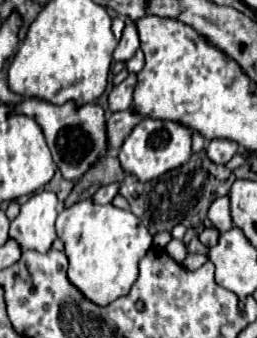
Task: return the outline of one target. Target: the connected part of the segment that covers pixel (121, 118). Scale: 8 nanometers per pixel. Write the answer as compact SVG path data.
M133 109L111 113L107 117L107 151L119 149L121 147L121 139L125 139L125 135L129 135L129 131L139 121L141 121L141 117L133 115Z

